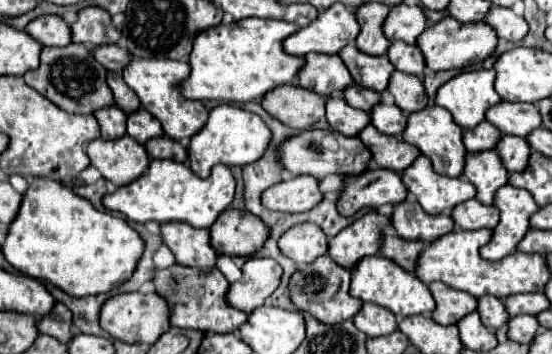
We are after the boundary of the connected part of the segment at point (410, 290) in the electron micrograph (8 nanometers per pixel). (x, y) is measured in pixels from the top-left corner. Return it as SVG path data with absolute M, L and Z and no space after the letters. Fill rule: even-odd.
M364 256L354 264L352 282L350 282L350 296L360 298L362 302L376 302L392 310L396 316L412 316L412 314L428 314L430 308L436 306L430 290L422 284L414 274L402 270L398 264L384 256Z

